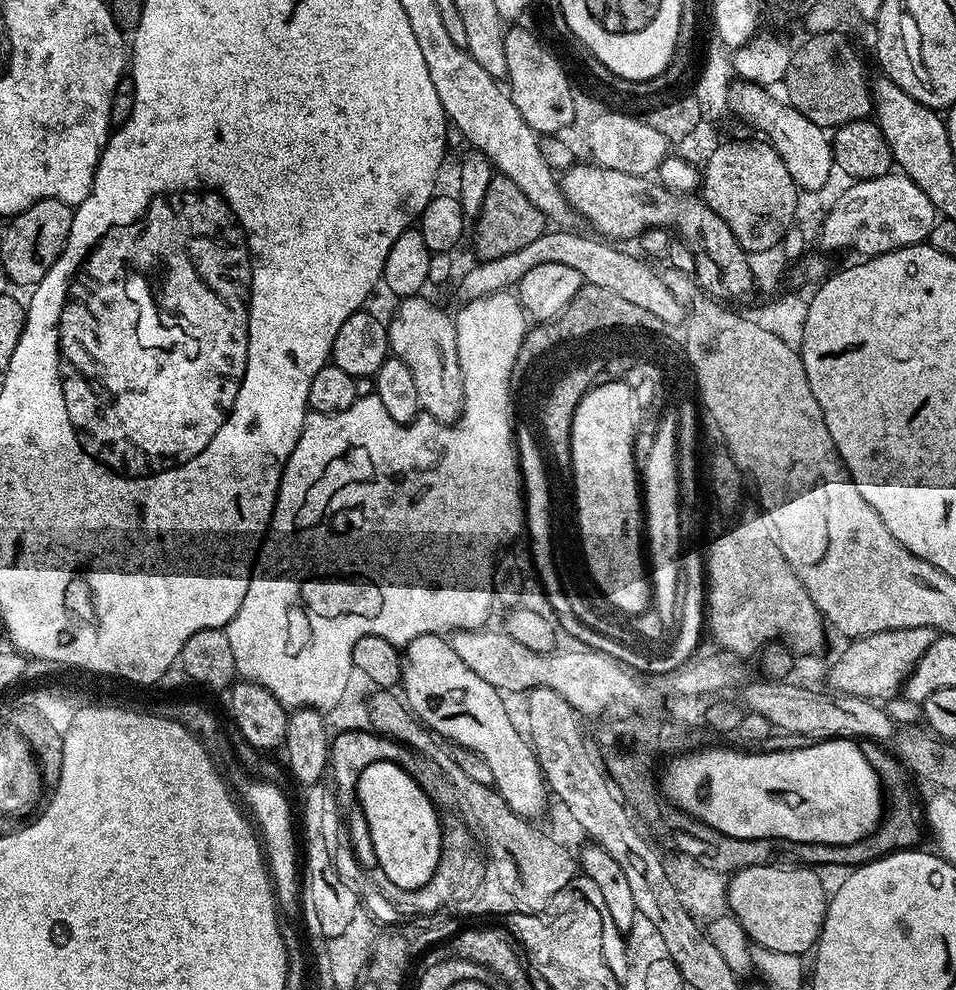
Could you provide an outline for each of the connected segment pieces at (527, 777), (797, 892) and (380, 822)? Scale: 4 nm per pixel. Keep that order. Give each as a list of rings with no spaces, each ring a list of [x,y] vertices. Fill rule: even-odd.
[[[443,635],[419,636],[406,645],[402,652],[400,684],[408,708],[425,727],[445,741],[453,740],[456,748],[470,750],[486,761],[496,791],[518,815],[536,818],[540,811],[545,811],[550,791],[536,761],[536,751],[525,733],[510,722],[505,697],[490,682],[482,682],[454,654],[451,643]]]
[[[769,862],[731,873],[727,881],[728,912],[746,930],[752,944],[778,950],[778,954],[804,956],[820,941],[830,892],[824,889],[815,867],[784,864]]]
[[[379,760],[366,766],[355,782],[355,799],[365,815],[365,824],[369,828],[370,839],[374,846],[376,863],[385,871],[394,887],[416,888],[426,886],[438,866],[440,847],[442,846],[442,829],[440,814],[436,811],[428,795],[420,788],[420,784],[411,772],[402,770],[394,761]]]

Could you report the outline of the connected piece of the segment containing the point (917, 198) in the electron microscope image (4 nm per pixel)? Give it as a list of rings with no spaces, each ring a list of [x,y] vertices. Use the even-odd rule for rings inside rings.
[[[903,174],[879,176],[873,180],[857,180],[847,185],[844,193],[837,195],[833,208],[826,214],[818,231],[820,244],[828,252],[857,252],[857,257],[881,256],[906,246],[923,244],[927,241],[930,230],[935,226],[938,213],[929,198]]]

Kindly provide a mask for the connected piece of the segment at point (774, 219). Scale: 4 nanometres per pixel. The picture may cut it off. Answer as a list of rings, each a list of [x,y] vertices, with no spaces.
[[[736,140],[733,144],[717,143],[708,153],[702,164],[702,199],[711,206],[714,214],[730,226],[734,238],[743,246],[745,252],[770,250],[779,245],[789,227],[795,221],[795,204],[798,189],[794,178],[790,178],[790,170],[786,170],[786,162],[778,158],[778,154],[767,142],[755,144],[752,140]]]

